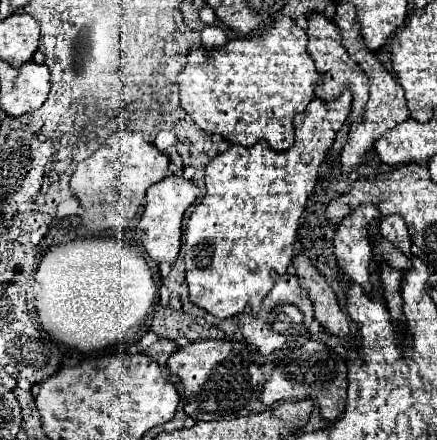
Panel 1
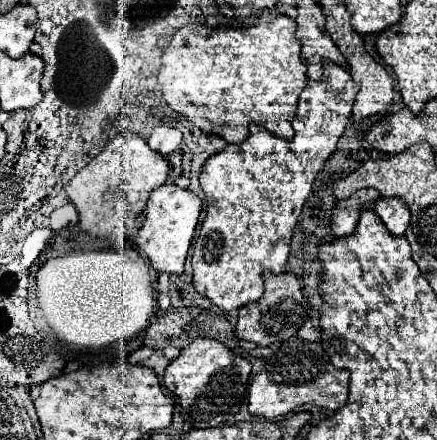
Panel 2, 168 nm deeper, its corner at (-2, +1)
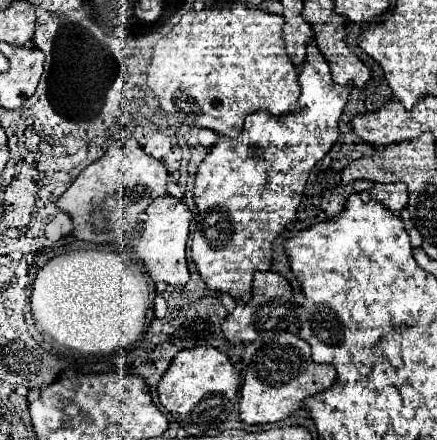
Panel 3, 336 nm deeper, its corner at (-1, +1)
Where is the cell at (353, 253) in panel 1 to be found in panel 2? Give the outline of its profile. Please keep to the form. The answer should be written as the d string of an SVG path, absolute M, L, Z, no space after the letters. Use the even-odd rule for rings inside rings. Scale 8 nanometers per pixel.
M365 188L355 192L349 200L337 202L333 208L333 218L331 218L331 230L335 238L345 238L351 236L357 228L361 210L367 204L373 204L379 200L379 192L375 192L373 188Z

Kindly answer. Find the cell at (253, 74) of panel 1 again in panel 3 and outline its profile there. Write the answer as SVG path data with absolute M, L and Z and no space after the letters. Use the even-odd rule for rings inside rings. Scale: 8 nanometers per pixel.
M230 2L200 12L190 10L166 36L162 36L154 44L146 84L150 92L158 98L158 104L164 110L164 114L174 116L182 124L210 128L220 136L236 138L242 132L242 124L248 114L260 108L268 108L270 114L282 116L298 106L300 84L294 64L286 56L282 40L284 18L278 14L244 6L246 4L242 2Z

